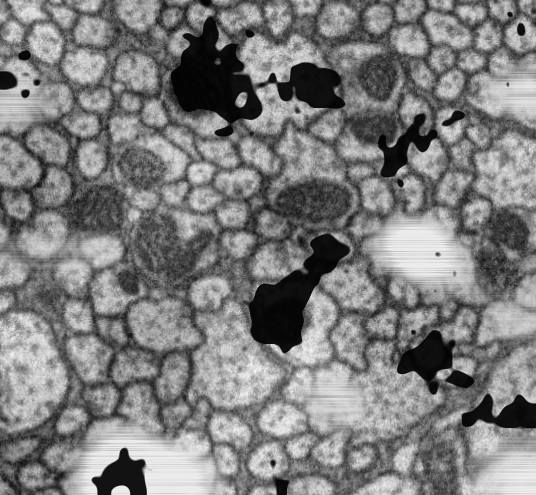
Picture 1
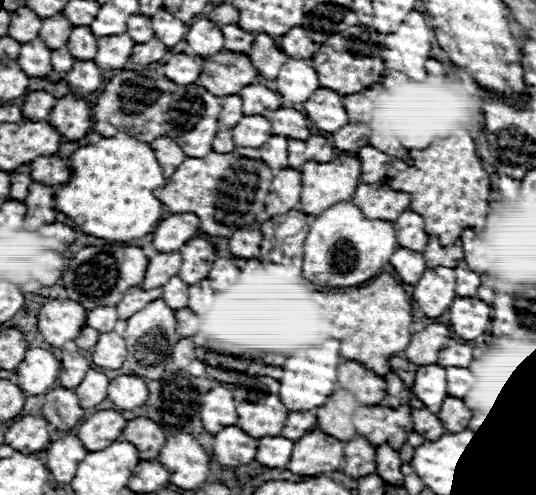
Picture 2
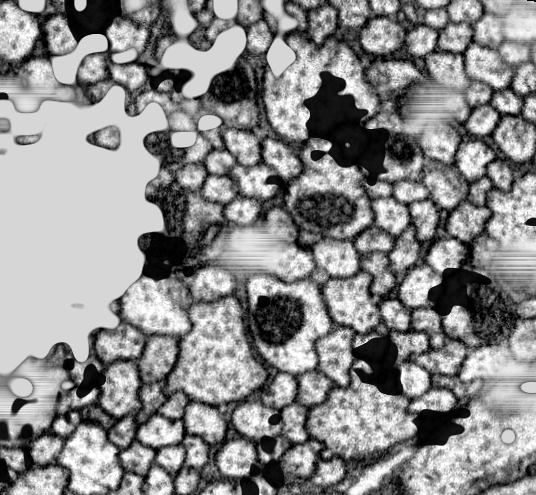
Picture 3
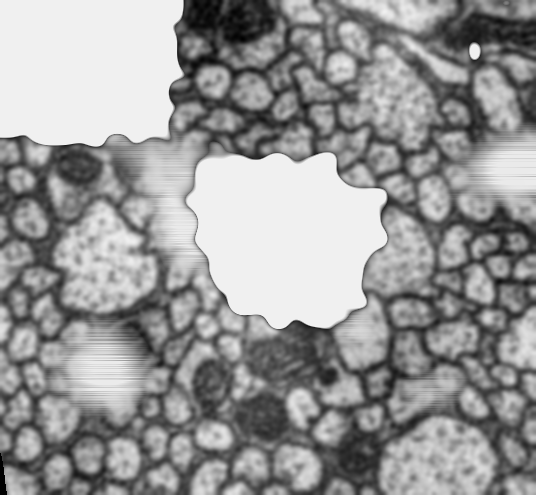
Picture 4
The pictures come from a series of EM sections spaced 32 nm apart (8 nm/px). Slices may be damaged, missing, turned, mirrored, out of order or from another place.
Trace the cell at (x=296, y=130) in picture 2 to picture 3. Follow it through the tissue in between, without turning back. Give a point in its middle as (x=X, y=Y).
(x=406, y=252)

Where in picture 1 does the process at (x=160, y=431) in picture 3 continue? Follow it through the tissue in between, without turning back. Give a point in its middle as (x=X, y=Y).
(x=190, y=445)

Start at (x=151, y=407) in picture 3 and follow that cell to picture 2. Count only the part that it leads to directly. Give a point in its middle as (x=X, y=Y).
(x=397, y=393)

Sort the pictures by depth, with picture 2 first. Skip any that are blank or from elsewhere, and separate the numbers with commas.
2, 1, 4, 3

